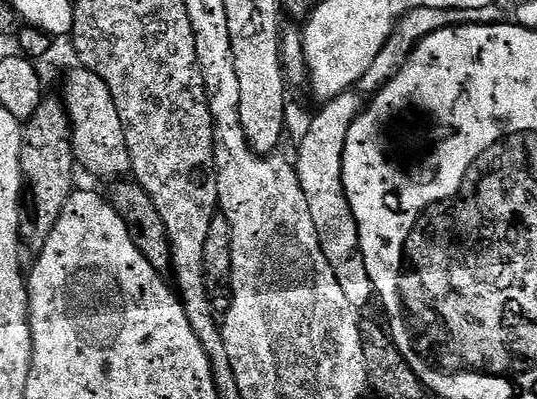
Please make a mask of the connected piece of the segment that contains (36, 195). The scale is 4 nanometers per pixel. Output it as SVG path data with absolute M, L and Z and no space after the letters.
M42 96L35 115L24 122L21 131L21 243L30 254L40 253L47 243L67 199L75 192L73 176L79 173L79 166L73 159L73 127L65 110L64 100L60 96Z

